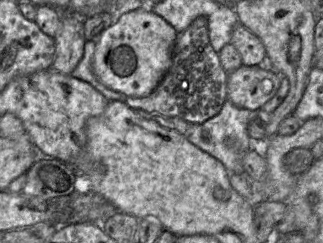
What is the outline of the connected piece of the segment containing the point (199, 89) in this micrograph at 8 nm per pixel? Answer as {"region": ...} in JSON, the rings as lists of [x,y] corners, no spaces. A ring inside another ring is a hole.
{"region":[[[199,16],[178,33],[171,67],[155,90],[145,97],[127,97],[125,103],[134,110],[178,117],[188,123],[203,123],[215,116],[227,100],[226,83],[227,73],[209,41],[208,19]]]}

